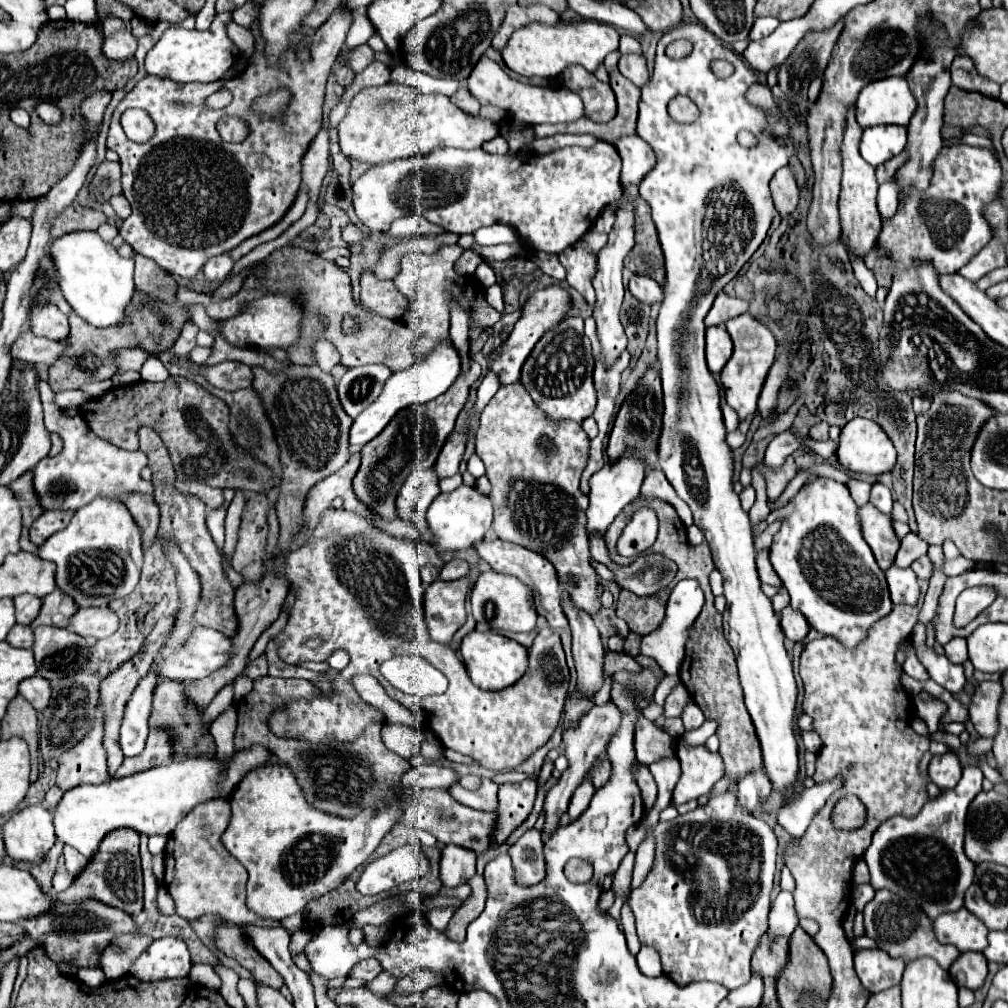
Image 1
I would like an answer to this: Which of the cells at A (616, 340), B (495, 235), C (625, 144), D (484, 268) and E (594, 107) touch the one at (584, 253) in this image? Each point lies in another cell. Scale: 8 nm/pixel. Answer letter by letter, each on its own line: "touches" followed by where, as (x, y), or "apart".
A: touches (596, 271)
B: apart
C: apart
D: apart
E: apart

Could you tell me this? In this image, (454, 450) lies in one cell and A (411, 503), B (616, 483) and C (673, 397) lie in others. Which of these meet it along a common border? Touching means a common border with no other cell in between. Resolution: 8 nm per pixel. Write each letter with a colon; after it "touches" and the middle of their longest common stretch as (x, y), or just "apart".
A: touches (434, 474)
B: apart
C: apart

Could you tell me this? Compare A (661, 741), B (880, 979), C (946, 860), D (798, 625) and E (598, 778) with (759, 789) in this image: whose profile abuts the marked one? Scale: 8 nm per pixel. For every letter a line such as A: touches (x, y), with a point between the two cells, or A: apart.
A: apart
B: apart
C: apart
D: apart
E: apart

